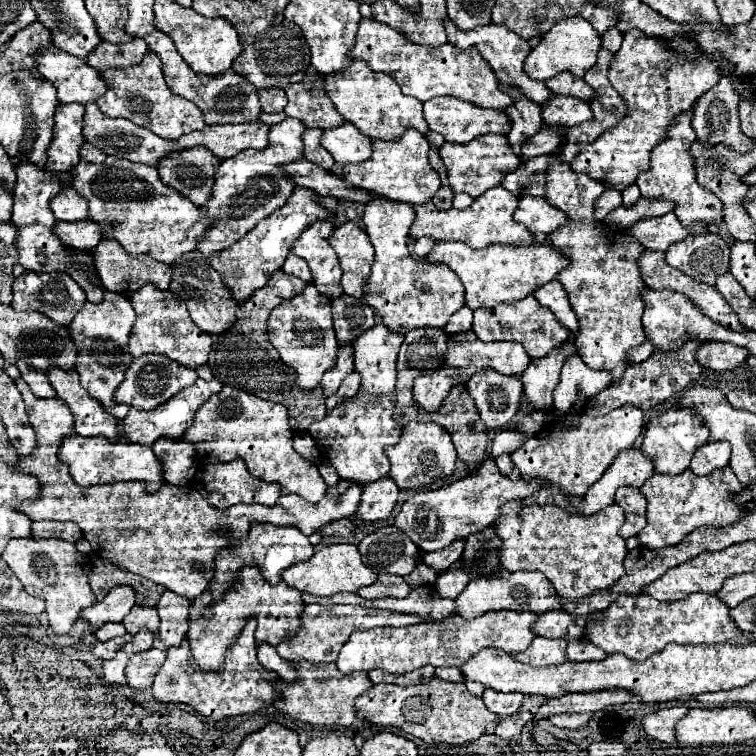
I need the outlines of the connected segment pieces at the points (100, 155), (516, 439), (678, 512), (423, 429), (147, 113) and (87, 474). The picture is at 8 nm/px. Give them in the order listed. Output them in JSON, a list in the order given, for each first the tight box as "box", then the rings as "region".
[{"box":[80,142,106,164],"region":[[[84,142],[84,144],[80,146],[80,158],[88,160],[88,162],[92,162],[92,164],[100,164],[100,162],[104,162],[106,154],[104,154],[100,148],[92,146],[90,142]]]},{"box":[492,430,526,458],"region":[[[502,430],[502,432],[498,432],[494,436],[494,440],[492,440],[492,458],[498,458],[500,454],[510,454],[524,440],[526,440],[524,434],[516,432],[516,430]]]},{"box":[636,466,746,550],"region":[[[726,466],[724,470],[716,470],[710,476],[696,476],[690,470],[678,476],[652,476],[652,480],[648,480],[648,484],[640,488],[648,502],[646,506],[648,524],[636,538],[644,548],[658,550],[680,544],[686,534],[700,526],[724,528],[736,524],[746,514],[746,508],[736,504],[732,496],[740,494],[742,490],[744,486],[738,482],[730,466]]]},{"box":[384,422,456,490],"region":[[[408,422],[402,430],[402,440],[396,446],[384,448],[390,460],[390,474],[392,480],[400,490],[420,490],[436,482],[438,478],[446,478],[456,470],[456,450],[454,444],[438,424],[424,424],[424,422]]]},{"box":[96,52,206,142],"region":[[[154,52],[144,56],[144,64],[138,64],[138,68],[110,68],[106,72],[100,72],[100,76],[106,82],[108,90],[96,100],[96,104],[110,118],[128,118],[134,124],[148,128],[156,136],[170,142],[176,142],[182,134],[202,130],[206,126],[202,112],[196,108],[196,104],[172,94],[172,90],[166,86],[160,68],[160,58]]]},{"box":[60,436,164,492],"region":[[[72,436],[60,446],[60,460],[68,464],[70,474],[78,486],[94,484],[112,484],[118,480],[144,480],[148,492],[154,492],[164,482],[160,480],[160,460],[156,460],[150,446],[128,444],[128,442],[110,442],[106,436],[82,438]]]}]

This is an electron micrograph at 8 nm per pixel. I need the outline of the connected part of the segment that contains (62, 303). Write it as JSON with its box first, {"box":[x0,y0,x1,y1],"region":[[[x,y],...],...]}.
{"box":[12,272,86,326],"region":[[[24,272],[14,280],[12,286],[12,308],[16,312],[40,312],[54,320],[60,326],[68,326],[76,312],[84,306],[86,296],[84,290],[68,276],[68,274],[58,274],[58,272]]]}

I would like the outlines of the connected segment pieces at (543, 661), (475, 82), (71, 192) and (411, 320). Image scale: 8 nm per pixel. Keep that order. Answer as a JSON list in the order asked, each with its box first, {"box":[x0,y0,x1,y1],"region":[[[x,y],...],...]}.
[{"box":[512,638,566,666],"region":[[[534,638],[526,652],[518,652],[512,656],[518,662],[534,664],[534,666],[552,666],[566,662],[566,640],[552,638]]]},{"box":[348,20,512,110],"region":[[[360,20],[356,46],[352,48],[352,52],[348,52],[348,56],[352,60],[364,60],[372,72],[390,74],[404,94],[414,96],[420,102],[448,94],[494,110],[506,110],[512,104],[512,98],[498,88],[498,80],[490,64],[474,48],[460,50],[450,42],[436,48],[408,44],[408,40],[400,36],[394,28],[386,28],[386,24],[376,24],[376,20]]]},{"box":[50,186,88,220],"region":[[[62,186],[50,202],[50,210],[58,220],[82,220],[88,214],[88,202],[72,186]]]},{"box":[362,196,464,334],"region":[[[374,196],[374,200],[366,204],[362,218],[366,234],[376,248],[372,272],[368,280],[364,280],[364,304],[374,308],[392,332],[404,334],[414,328],[444,328],[450,316],[464,306],[464,286],[448,266],[410,258],[408,228],[412,226],[414,216],[412,206]]]}]

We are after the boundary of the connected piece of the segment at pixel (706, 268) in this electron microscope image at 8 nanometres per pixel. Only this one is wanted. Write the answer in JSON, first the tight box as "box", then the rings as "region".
{"box":[666,234,730,286],"region":[[[704,234],[698,238],[684,238],[666,250],[666,262],[684,274],[714,286],[716,278],[728,272],[730,248],[718,234]]]}

